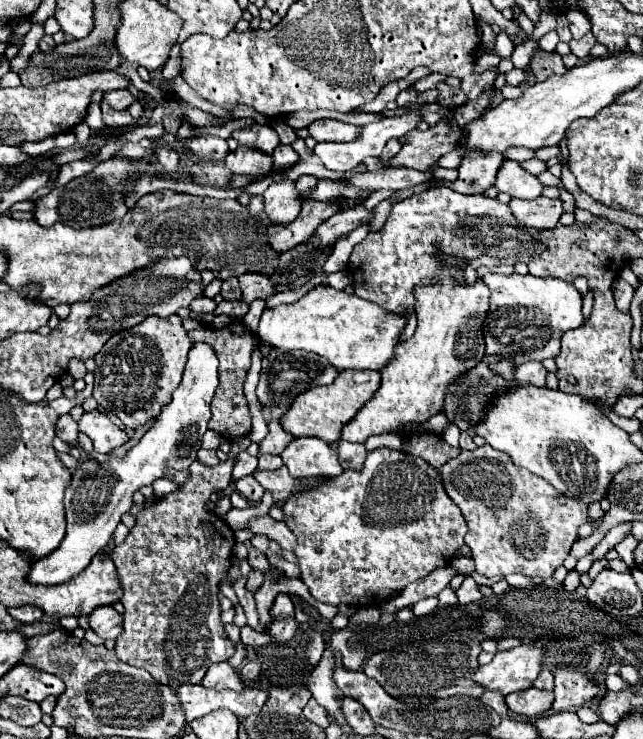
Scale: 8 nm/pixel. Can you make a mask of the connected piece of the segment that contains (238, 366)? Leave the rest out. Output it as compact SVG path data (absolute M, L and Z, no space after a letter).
M229 323L225 329L215 331L209 325L203 325L201 329L189 331L191 341L205 341L209 343L219 359L219 387L215 391L215 397L211 401L211 421L209 421L209 429L215 429L217 433L221 433L225 439L237 439L237 437L245 437L251 431L251 415L249 415L249 407L243 395L243 381L245 375L251 367L251 351L255 347L255 337L253 333L243 325L243 323Z

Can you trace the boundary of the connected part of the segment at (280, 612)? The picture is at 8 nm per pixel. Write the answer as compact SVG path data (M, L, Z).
M277 595L277 599L275 599L275 603L273 603L273 607L271 607L271 615L273 615L273 619L279 619L279 617L289 617L289 615L293 615L295 613L295 609L293 609L293 603L291 603L291 599L289 599L289 595Z

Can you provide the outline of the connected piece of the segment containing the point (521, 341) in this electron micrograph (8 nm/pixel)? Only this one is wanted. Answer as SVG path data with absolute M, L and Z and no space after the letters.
M489 273L479 281L483 281L491 291L489 311L483 323L487 355L497 355L513 365L525 363L529 359L543 361L547 357L557 357L561 335L583 325L581 295L571 283L551 277L543 279L517 273Z

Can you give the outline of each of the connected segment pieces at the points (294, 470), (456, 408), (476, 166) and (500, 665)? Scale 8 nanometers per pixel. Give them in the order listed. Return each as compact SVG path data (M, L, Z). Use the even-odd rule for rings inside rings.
M317 437L293 439L281 453L281 459L295 479L333 477L343 471L337 453Z
M479 363L473 371L465 373L465 377L459 377L459 381L449 387L445 397L445 413L461 431L475 437L471 425L477 421L477 417L481 417L481 405L485 405L485 397L489 397L489 393L495 389L515 383L517 381L505 381L485 363Z
M473 153L465 157L457 169L459 179L451 185L451 189L463 195L483 195L489 187L495 185L495 175L501 161L501 153L489 153L489 157Z
M519 645L507 651L495 653L489 665L481 665L473 679L487 689L509 695L533 687L533 681L541 673L541 665L547 661L547 653L535 645Z

